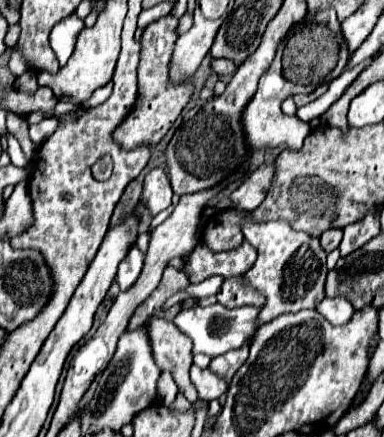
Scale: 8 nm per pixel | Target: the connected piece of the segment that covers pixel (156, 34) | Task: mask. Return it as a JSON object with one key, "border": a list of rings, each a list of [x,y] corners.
{"border":[[[163,16],[155,22],[151,22],[141,36],[141,60],[137,68],[137,78],[139,78],[139,94],[133,104],[133,110],[125,116],[125,120],[115,128],[113,140],[123,146],[123,150],[133,150],[137,146],[149,146],[153,148],[173,126],[181,110],[191,98],[193,86],[191,82],[183,82],[181,86],[169,86],[169,60],[173,52],[173,42],[177,40],[175,28],[177,28],[177,18],[175,16]]]}

